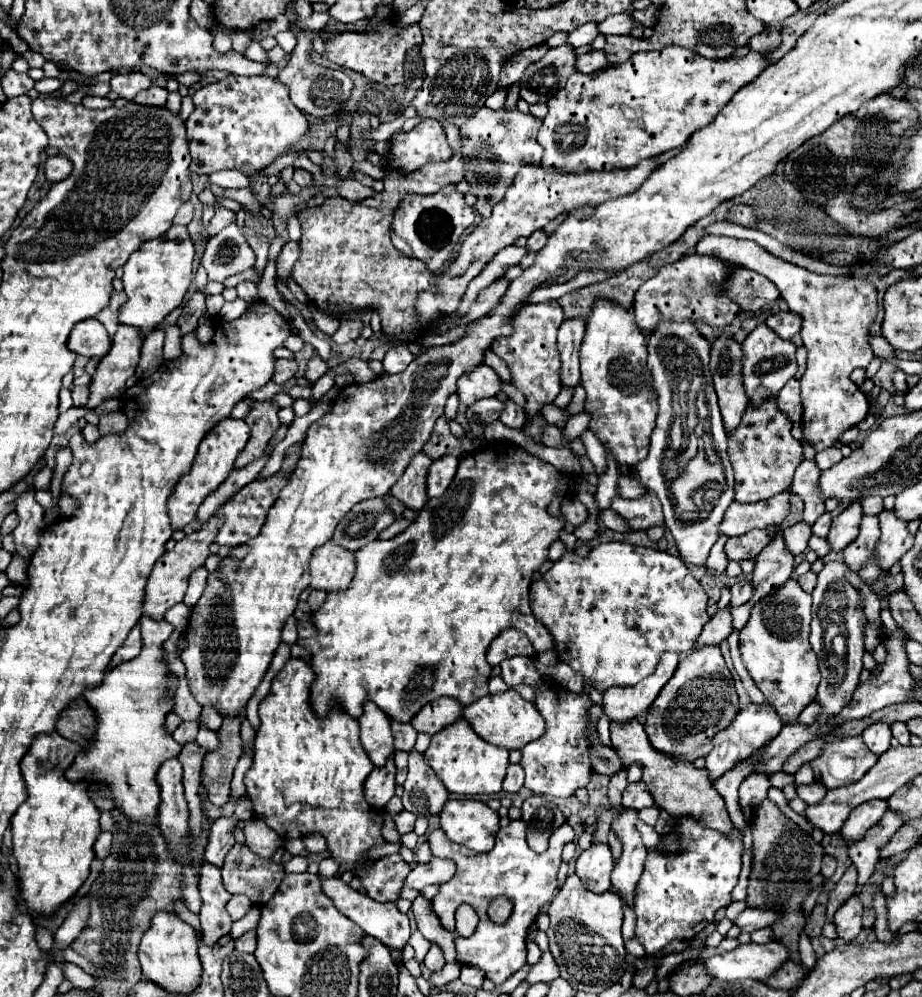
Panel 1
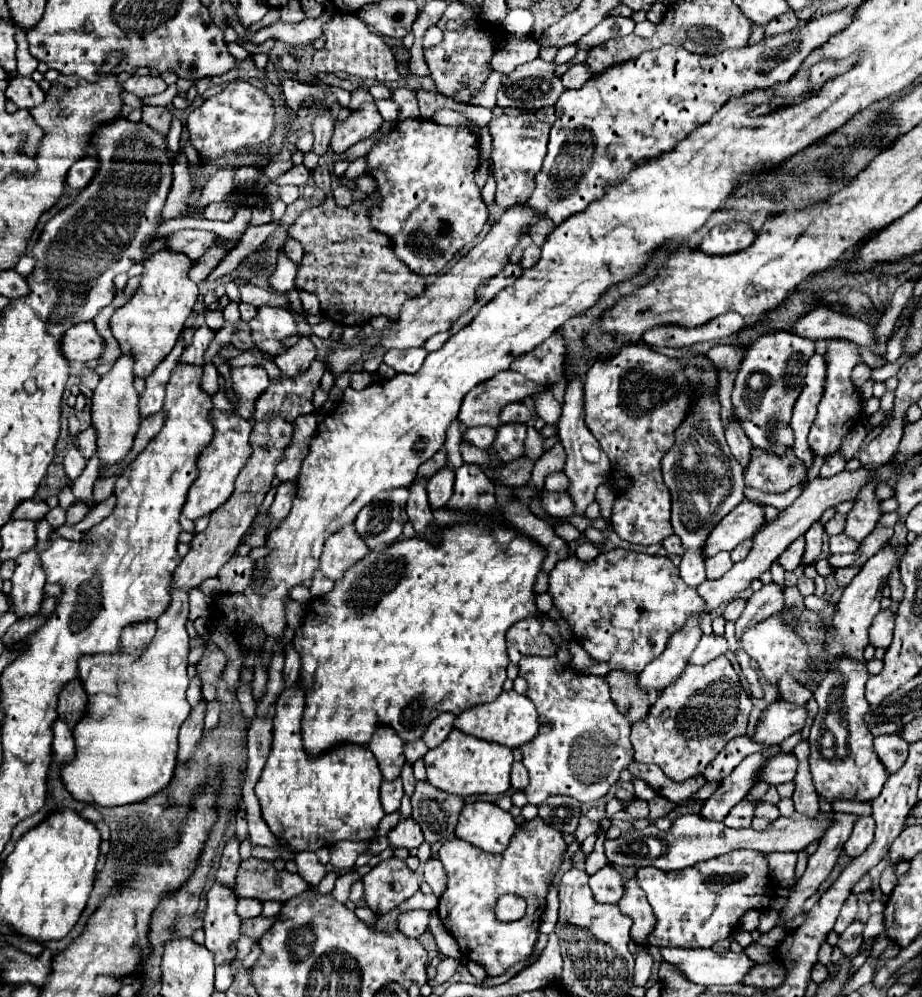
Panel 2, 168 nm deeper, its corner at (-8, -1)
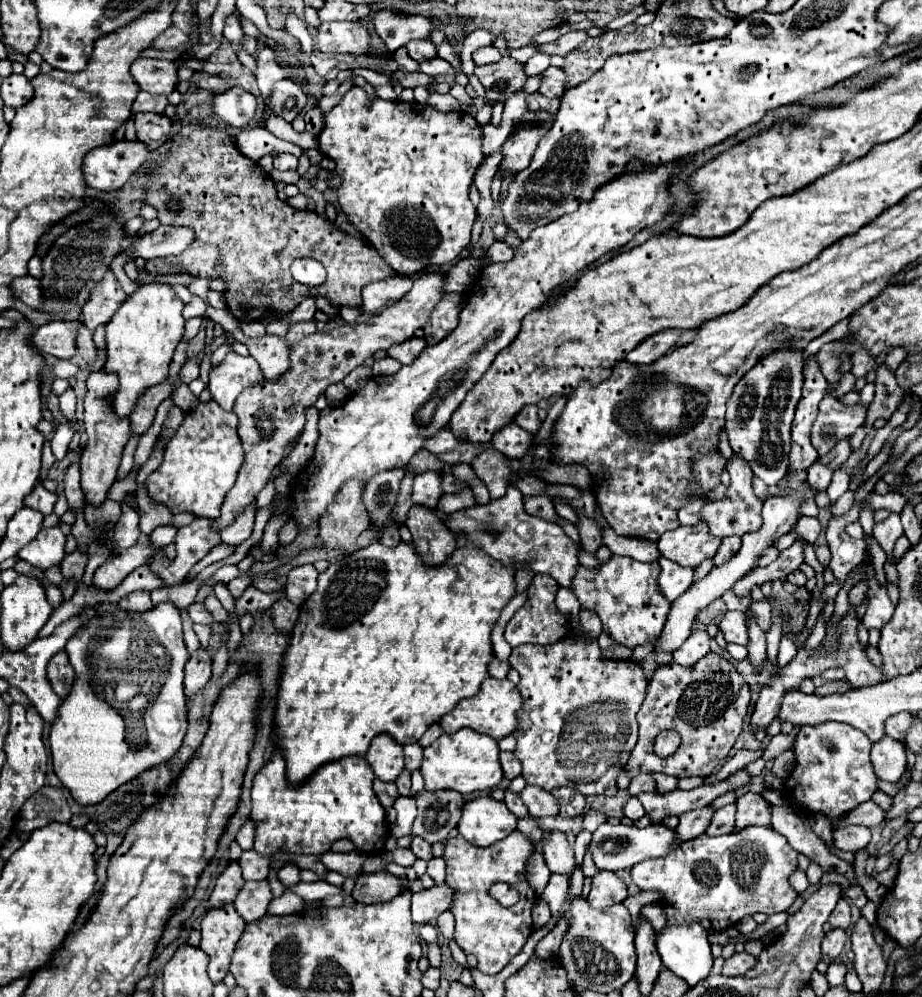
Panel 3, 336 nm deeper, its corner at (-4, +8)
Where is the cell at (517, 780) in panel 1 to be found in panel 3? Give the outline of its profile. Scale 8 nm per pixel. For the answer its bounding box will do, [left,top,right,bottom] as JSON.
[499,753,521,779]

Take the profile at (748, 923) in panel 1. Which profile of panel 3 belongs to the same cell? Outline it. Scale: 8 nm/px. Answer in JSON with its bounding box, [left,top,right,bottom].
[835,799,887,827]

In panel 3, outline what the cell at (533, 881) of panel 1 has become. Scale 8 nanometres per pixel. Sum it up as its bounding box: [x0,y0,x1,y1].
[445,831,537,975]

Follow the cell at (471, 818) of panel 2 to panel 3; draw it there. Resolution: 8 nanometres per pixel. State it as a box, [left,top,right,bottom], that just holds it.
[457,797,517,847]

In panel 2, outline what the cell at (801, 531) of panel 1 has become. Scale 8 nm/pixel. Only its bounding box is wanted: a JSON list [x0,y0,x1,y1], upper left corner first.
[779,536,805,570]

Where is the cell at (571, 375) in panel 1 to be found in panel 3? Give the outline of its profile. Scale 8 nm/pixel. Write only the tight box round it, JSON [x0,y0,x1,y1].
[579,513,603,553]

